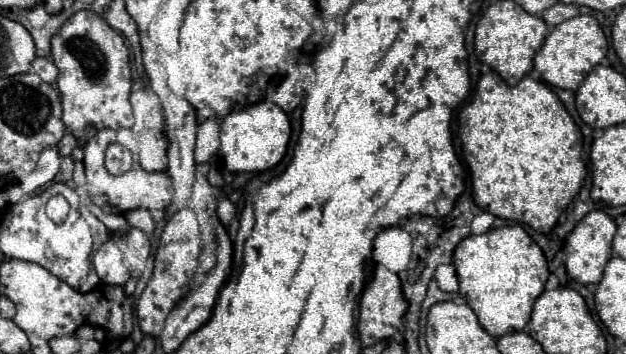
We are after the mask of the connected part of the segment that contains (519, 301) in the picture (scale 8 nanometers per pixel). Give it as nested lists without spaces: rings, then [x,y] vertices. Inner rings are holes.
[[[503,226],[503,228],[491,228],[485,234],[479,236],[467,236],[459,242],[453,266],[457,270],[459,278],[459,294],[465,298],[469,308],[479,318],[479,324],[491,334],[491,336],[503,336],[513,330],[523,330],[529,324],[531,318],[531,306],[535,298],[543,292],[545,280],[549,276],[547,260],[541,252],[541,248],[527,236],[527,232],[521,226]]]

